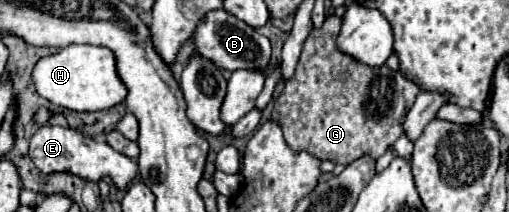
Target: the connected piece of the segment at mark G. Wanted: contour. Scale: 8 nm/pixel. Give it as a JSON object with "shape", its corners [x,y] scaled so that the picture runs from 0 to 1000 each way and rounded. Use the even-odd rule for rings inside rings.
{"shape":[[[640,80],[629,137],[613,137],[593,212],[593,259],[585,278],[578,354],[558,392],[558,420],[538,476],[534,571],[550,590],[562,675],[578,712],[605,712],[613,741],[629,759],[652,759],[684,778],[703,741],[727,731],[747,741],[754,731],[774,665],[790,637],[790,571],[813,495],[813,458],[821,448],[821,401],[802,382],[786,335],[766,335],[758,307],[750,316],[723,316],[703,297],[699,278],[668,250],[660,231],[660,175],[668,146],[668,80]]]}

